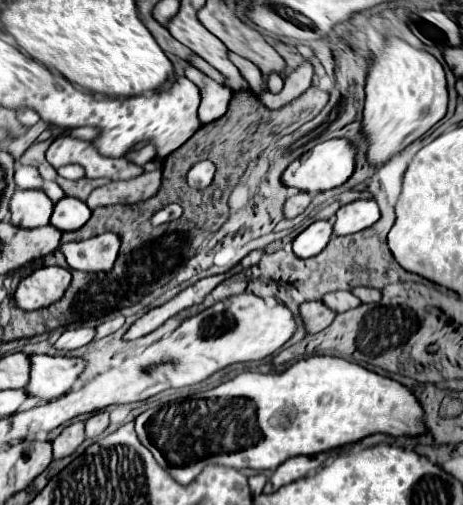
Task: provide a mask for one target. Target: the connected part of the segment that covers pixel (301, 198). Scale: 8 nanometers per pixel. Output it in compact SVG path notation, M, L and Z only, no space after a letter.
M292 191L290 197L286 199L286 205L284 205L284 217L300 215L310 205L312 197L314 195L310 195L310 193L296 193L296 191Z

